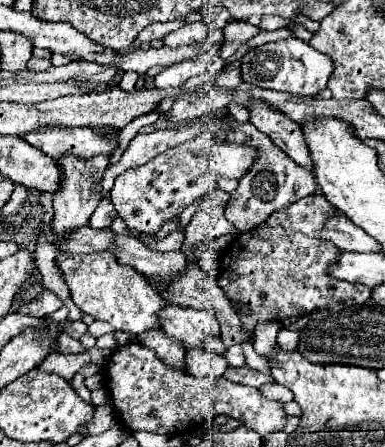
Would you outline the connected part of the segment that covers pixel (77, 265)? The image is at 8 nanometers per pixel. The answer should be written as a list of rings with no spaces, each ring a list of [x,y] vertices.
[[[111,251],[103,253],[87,253],[87,255],[71,255],[57,253],[57,267],[63,273],[63,279],[71,291],[73,303],[87,315],[111,323],[117,331],[127,331],[131,335],[145,333],[147,329],[157,329],[157,311],[165,301],[157,295],[157,291],[145,281],[141,273],[131,269],[129,265],[117,263]]]

